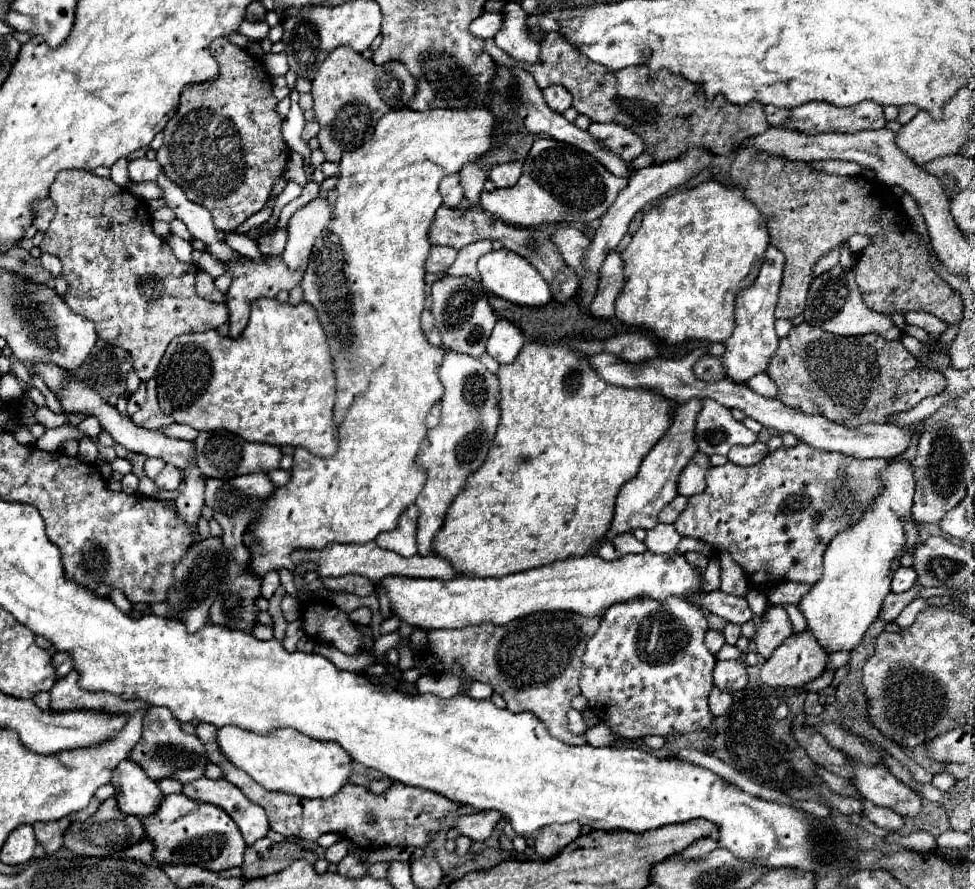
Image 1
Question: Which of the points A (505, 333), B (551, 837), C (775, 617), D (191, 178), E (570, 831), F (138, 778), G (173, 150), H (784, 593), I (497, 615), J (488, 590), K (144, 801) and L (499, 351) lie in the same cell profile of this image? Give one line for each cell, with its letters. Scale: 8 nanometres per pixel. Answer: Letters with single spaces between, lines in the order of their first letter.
A L
B E
C
D G
F K
H
I J

